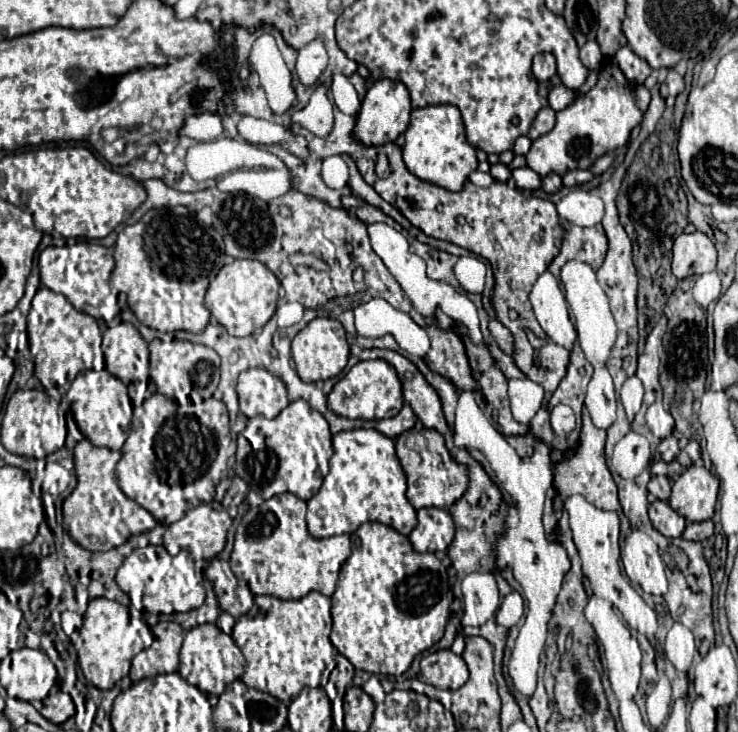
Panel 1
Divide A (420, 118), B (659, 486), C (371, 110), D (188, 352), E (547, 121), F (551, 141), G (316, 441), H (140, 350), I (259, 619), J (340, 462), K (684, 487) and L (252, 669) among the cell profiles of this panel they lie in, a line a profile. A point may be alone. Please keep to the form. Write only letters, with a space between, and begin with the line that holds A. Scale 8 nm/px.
A
B
C
D
E
F
G
H
I L
J
K

